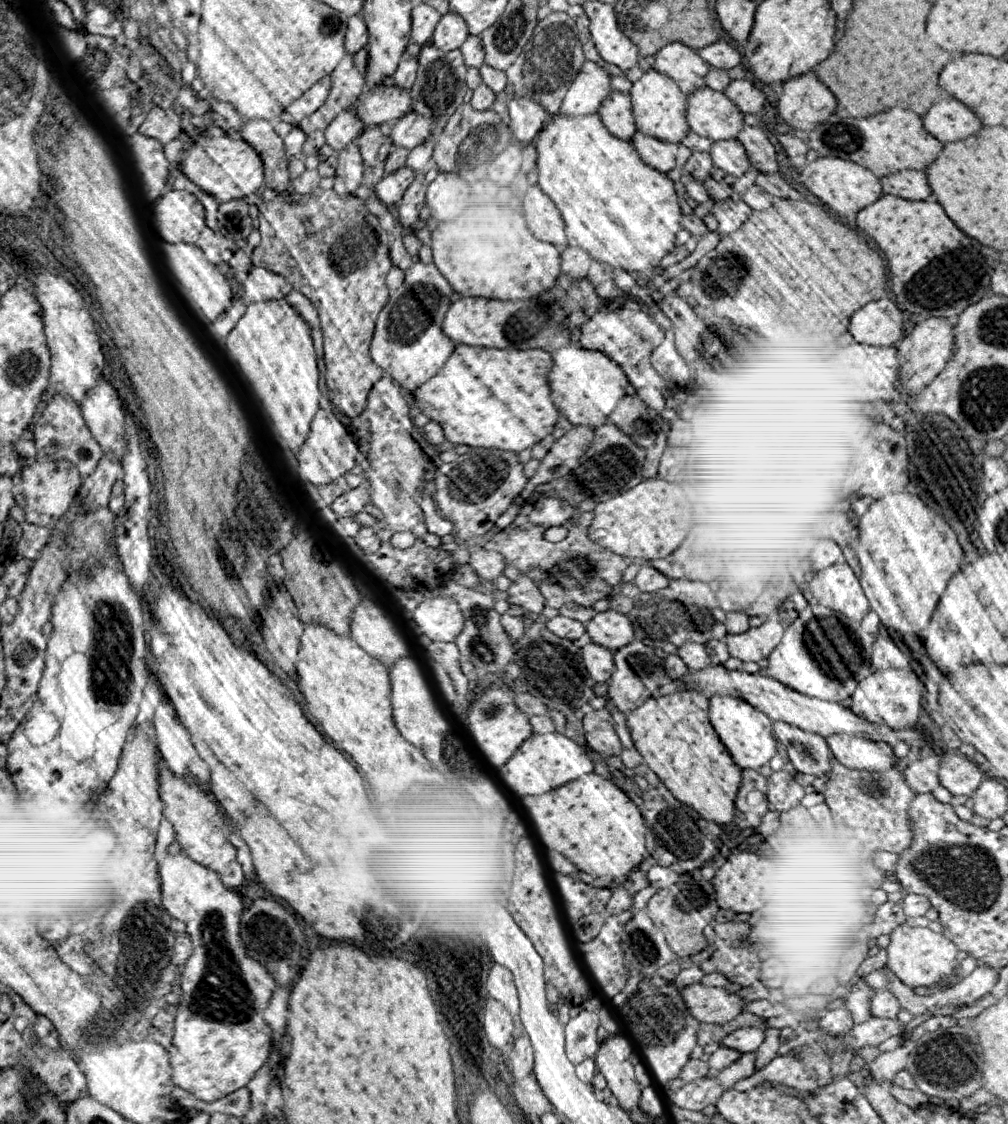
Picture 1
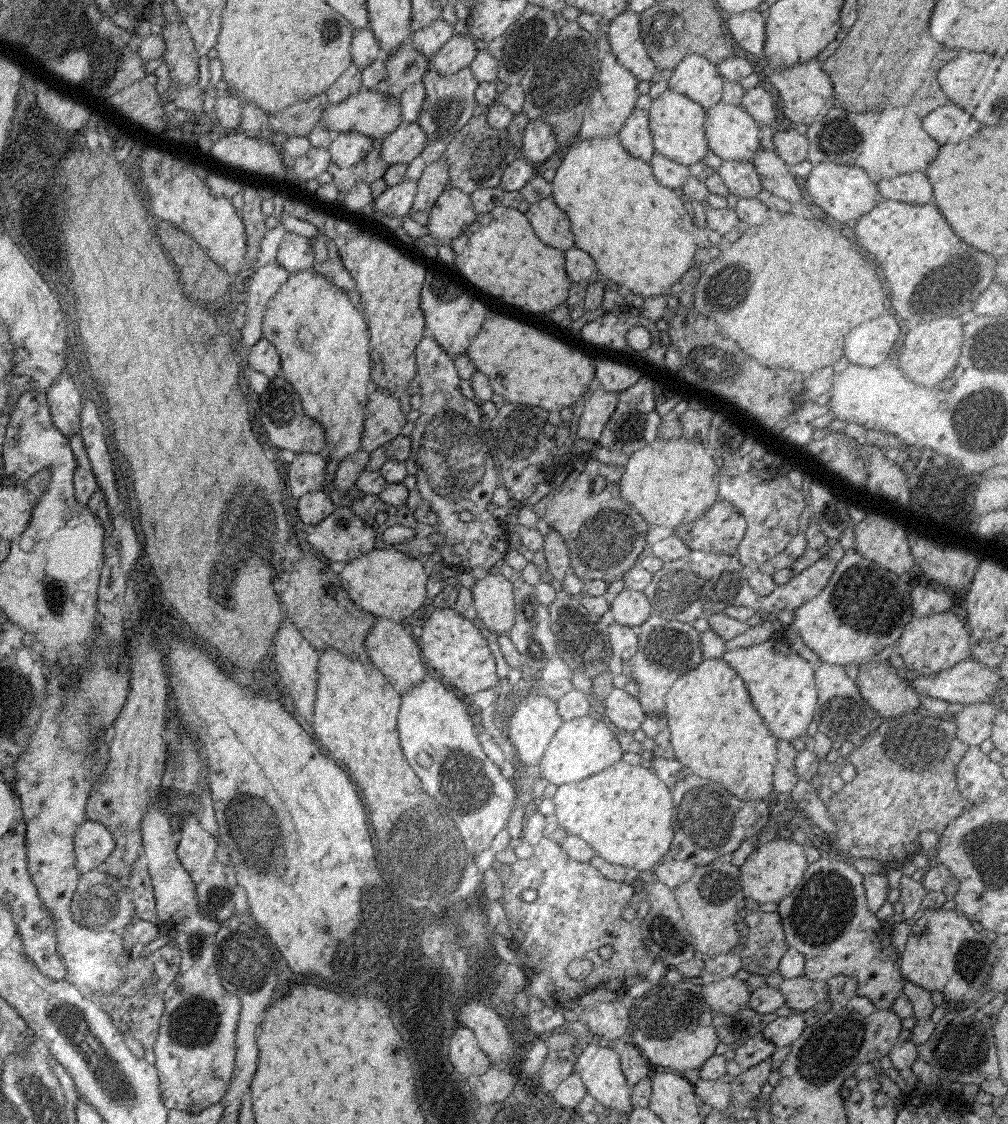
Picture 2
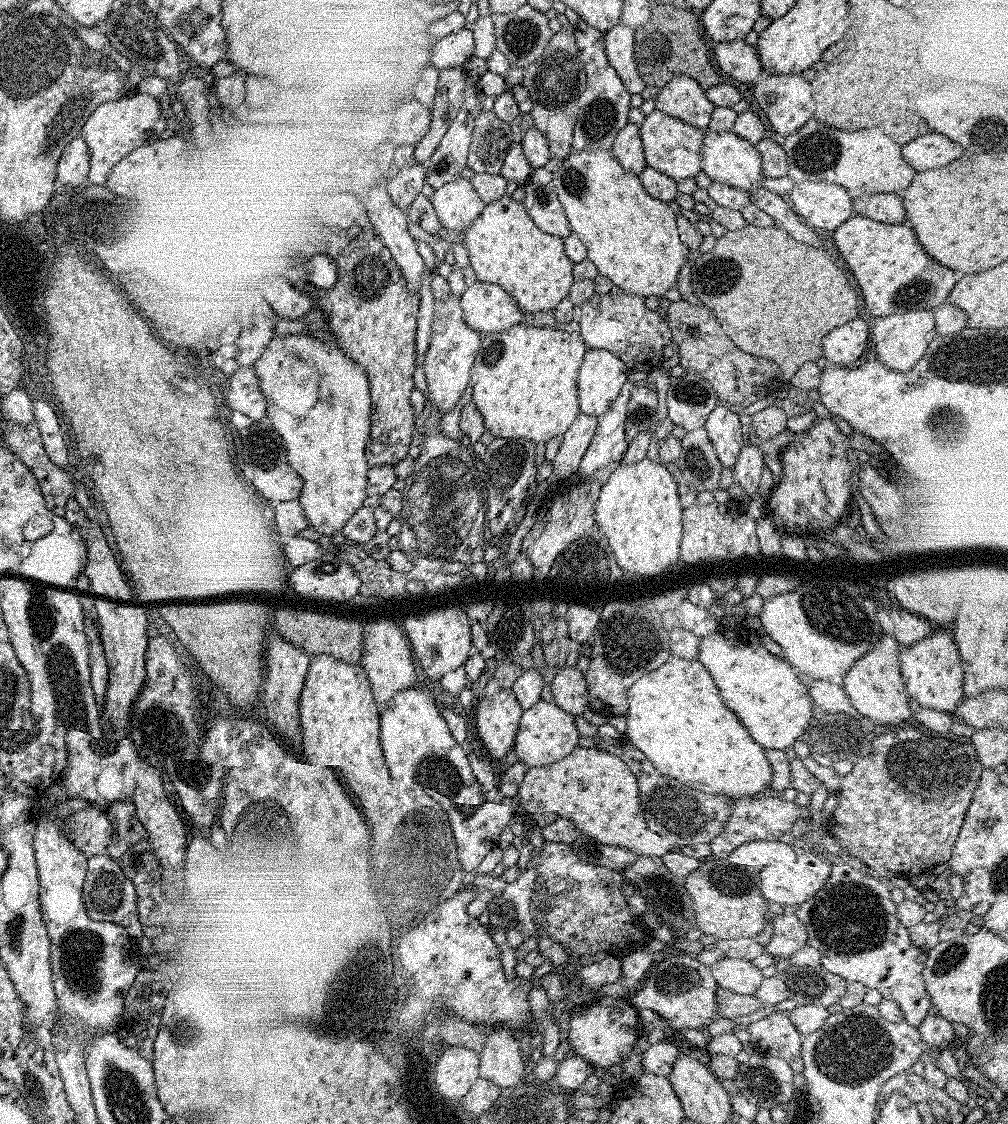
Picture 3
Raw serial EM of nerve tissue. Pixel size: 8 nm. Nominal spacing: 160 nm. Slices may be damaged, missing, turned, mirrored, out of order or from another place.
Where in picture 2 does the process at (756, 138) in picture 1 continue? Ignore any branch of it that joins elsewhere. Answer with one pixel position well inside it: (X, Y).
(776, 177)

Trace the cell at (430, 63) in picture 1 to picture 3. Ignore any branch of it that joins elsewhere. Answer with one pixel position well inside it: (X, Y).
(451, 88)

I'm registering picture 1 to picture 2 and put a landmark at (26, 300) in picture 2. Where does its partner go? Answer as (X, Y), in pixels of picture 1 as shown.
(53, 293)

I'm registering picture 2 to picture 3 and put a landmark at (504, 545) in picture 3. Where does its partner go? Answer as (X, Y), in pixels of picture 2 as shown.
(527, 503)

